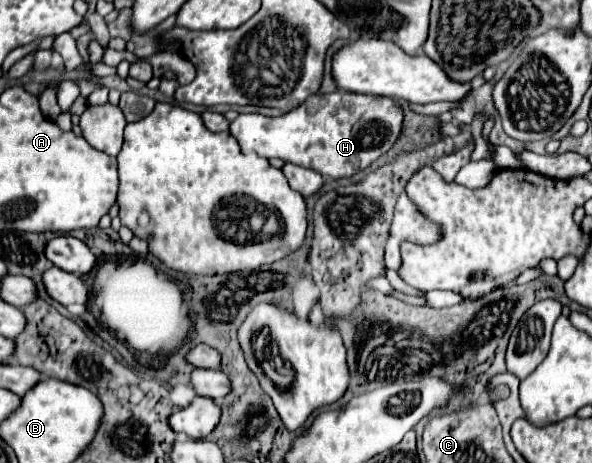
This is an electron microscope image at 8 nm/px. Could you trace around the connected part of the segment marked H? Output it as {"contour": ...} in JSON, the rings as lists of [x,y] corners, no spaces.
{"contour":[[[333,92],[333,94],[313,94],[307,98],[299,108],[277,116],[267,118],[261,114],[239,114],[231,124],[229,132],[235,136],[243,152],[255,152],[263,158],[281,158],[283,162],[299,164],[311,168],[329,178],[349,178],[359,170],[367,168],[373,160],[383,156],[399,138],[403,122],[403,110],[385,96],[371,96],[371,94],[351,94],[351,92]]]}

